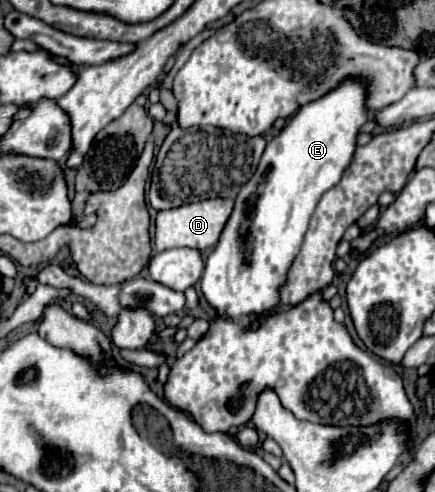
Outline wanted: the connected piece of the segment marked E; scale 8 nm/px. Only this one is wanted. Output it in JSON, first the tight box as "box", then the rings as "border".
{"box":[201,78,365,318],"border":[[[349,78],[317,102],[301,106],[297,114],[289,118],[287,126],[267,144],[255,176],[251,176],[251,180],[239,190],[233,212],[221,232],[217,246],[209,254],[205,272],[201,276],[201,292],[221,318],[251,318],[279,306],[279,288],[283,286],[283,280],[287,280],[287,272],[301,248],[309,218],[323,192],[327,192],[341,180],[345,168],[353,158],[359,128],[365,122],[365,84],[361,80]]]}

